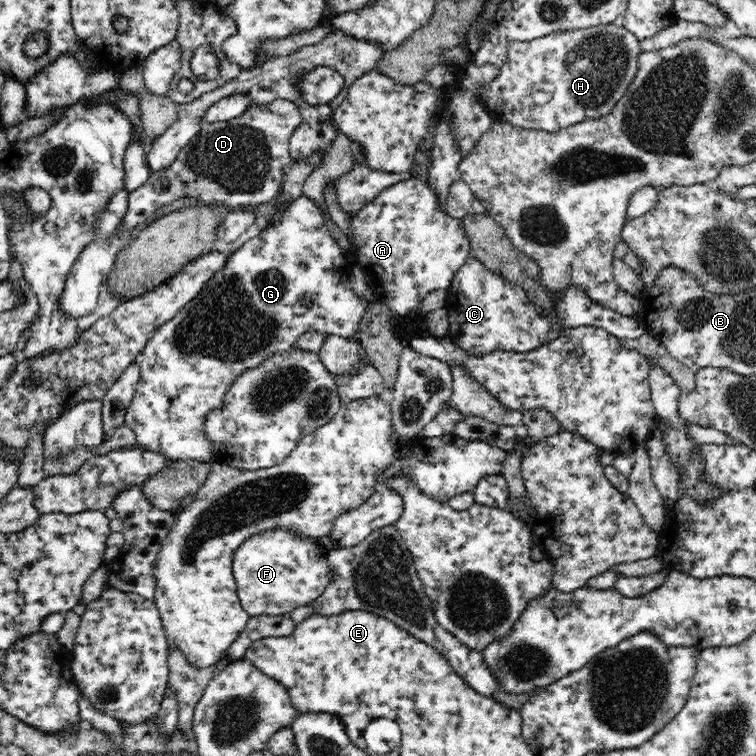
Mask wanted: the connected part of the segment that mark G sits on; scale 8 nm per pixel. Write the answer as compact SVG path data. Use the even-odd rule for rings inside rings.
M304 195L290 203L283 211L276 212L270 224L264 228L260 228L258 236L248 240L240 248L232 252L232 255L228 258L226 267L214 274L214 277L206 284L205 290L190 303L186 304L182 310L178 310L172 320L160 326L145 344L143 351L137 356L136 361L140 365L141 372L140 378L136 394L134 394L132 403L126 409L125 414L125 425L135 432L137 444L152 452L162 453L162 455L166 456L166 459L214 462L213 444L205 435L205 418L212 409L222 406L224 396L230 390L230 385L234 382L235 378L238 378L246 369L258 366L271 354L285 353L292 350L294 342L306 332L315 331L347 339L350 335L359 332L367 304L350 289L350 276L352 276L353 267L347 264L347 256L343 256L343 254L338 243L330 237L330 233L326 229L324 215L322 215L319 206Z

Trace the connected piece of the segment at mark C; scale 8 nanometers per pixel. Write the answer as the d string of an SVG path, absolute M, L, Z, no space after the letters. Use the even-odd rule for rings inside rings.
M469 257L465 264L456 272L447 296L444 308L449 315L448 338L456 343L470 355L480 356L493 350L504 350L508 352L528 352L538 348L546 342L551 318L549 315L541 314L534 304L529 301L525 291L504 277L492 273L482 261Z

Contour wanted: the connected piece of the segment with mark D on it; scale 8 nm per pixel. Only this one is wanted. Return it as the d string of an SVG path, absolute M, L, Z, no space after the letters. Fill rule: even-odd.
M276 99L263 105L252 105L242 116L232 120L215 123L204 122L190 142L180 149L176 160L166 168L149 174L149 179L140 188L128 194L128 212L122 220L124 228L118 231L125 233L138 225L144 224L158 208L172 204L179 198L197 198L200 203L212 206L215 209L231 206L257 206L272 202L279 195L284 176L283 168L292 164L290 156L289 140L292 132L298 128L302 120L300 107L296 103L286 99Z

